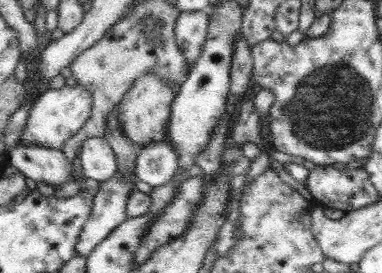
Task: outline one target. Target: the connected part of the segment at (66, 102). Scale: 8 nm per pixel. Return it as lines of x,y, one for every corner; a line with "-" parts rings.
80,84
42,92
33,104
27,128
23,131
22,141
28,145
64,151
67,143
87,126
93,110
93,93

